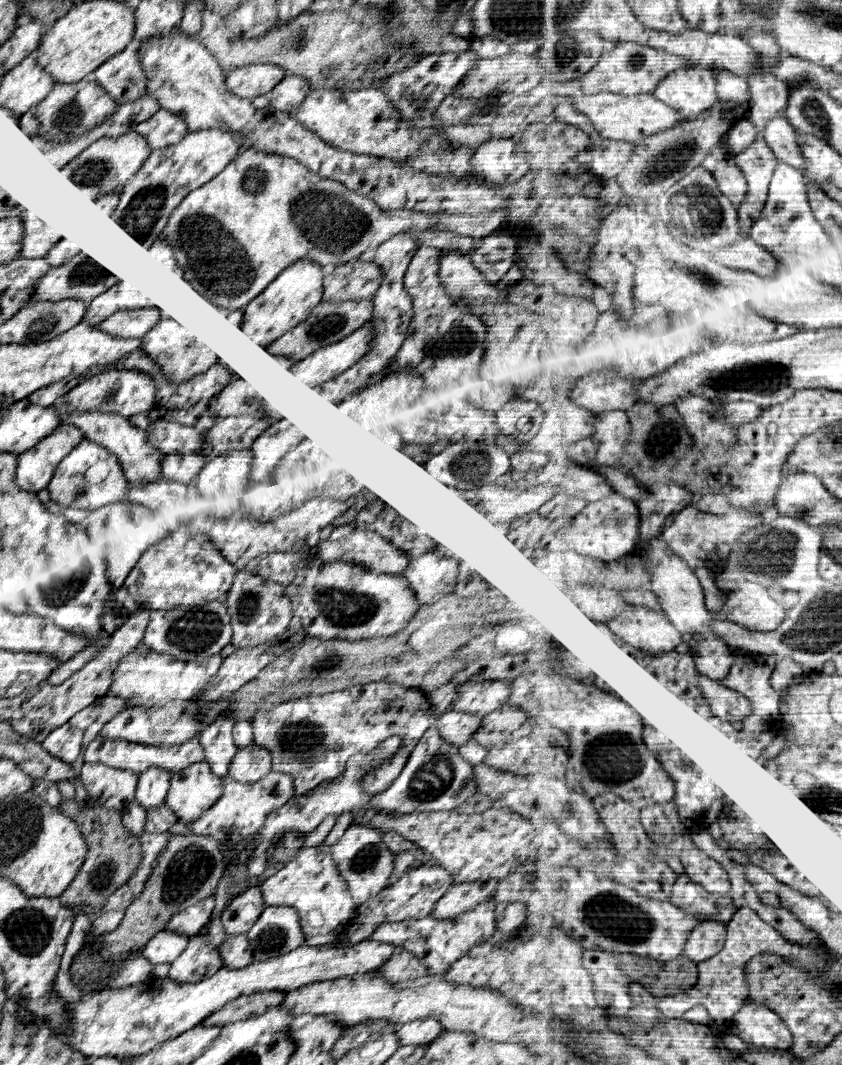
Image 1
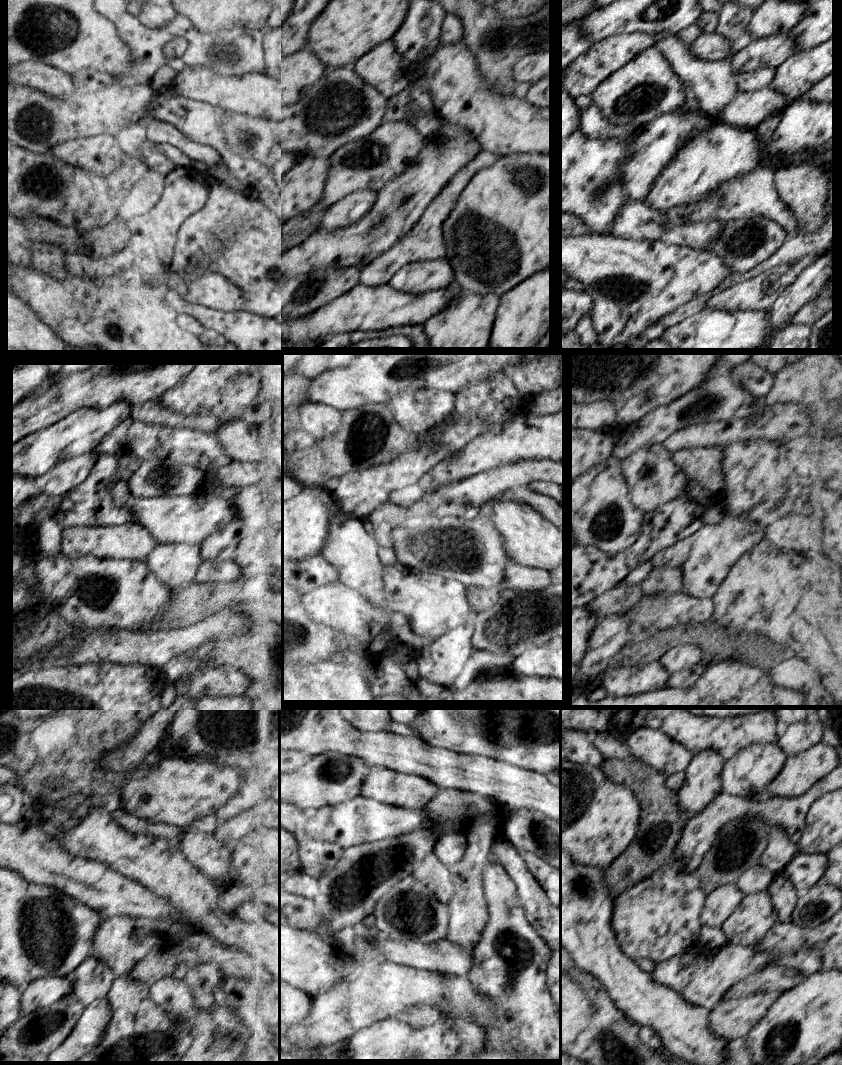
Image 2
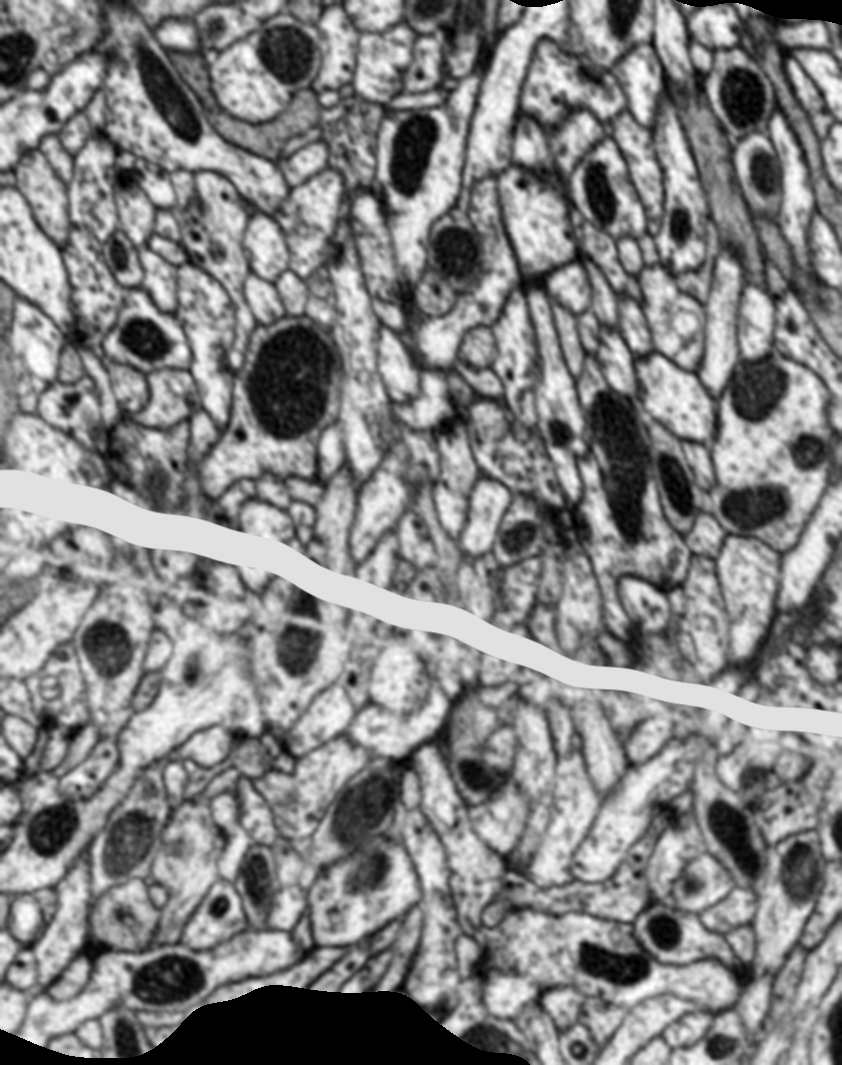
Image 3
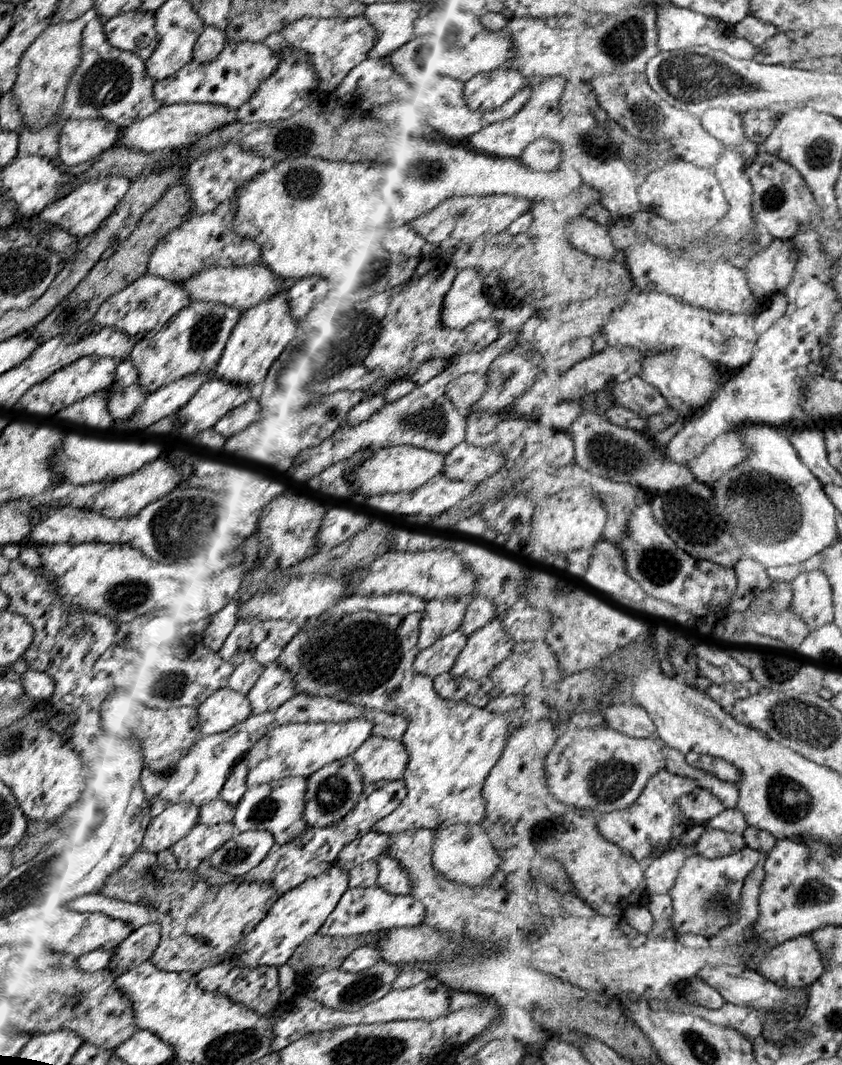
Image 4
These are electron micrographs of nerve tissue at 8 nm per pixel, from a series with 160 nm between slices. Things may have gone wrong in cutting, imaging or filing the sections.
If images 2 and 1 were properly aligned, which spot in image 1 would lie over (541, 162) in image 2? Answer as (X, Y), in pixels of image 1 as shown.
(279, 173)

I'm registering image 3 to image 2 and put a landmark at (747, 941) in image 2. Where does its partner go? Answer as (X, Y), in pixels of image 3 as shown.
(107, 191)

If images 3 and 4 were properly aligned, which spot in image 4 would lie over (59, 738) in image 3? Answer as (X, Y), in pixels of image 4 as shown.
(700, 811)

